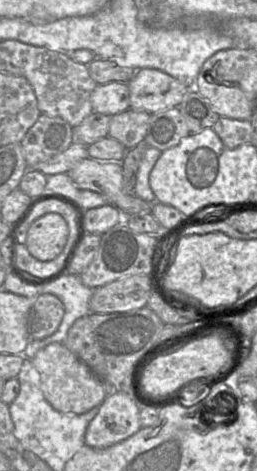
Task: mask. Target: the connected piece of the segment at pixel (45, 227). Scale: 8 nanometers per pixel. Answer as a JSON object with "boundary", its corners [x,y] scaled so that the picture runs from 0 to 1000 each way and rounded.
{"boundary":[[[183,452],[136,467],[105,490],[101,522],[109,535],[152,554],[198,554],[249,529],[265,505],[265,480],[253,467],[222,452]]]}

